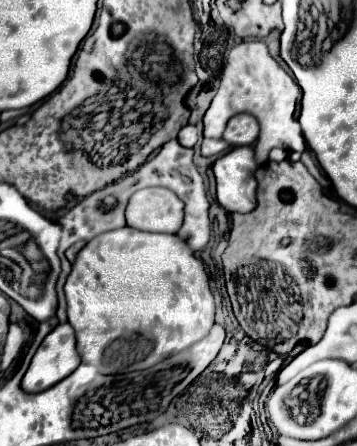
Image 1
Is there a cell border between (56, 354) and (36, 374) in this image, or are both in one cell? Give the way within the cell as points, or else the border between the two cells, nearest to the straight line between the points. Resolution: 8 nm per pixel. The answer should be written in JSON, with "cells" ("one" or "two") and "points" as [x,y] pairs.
{"cells":"one","points":[[42,360]]}

